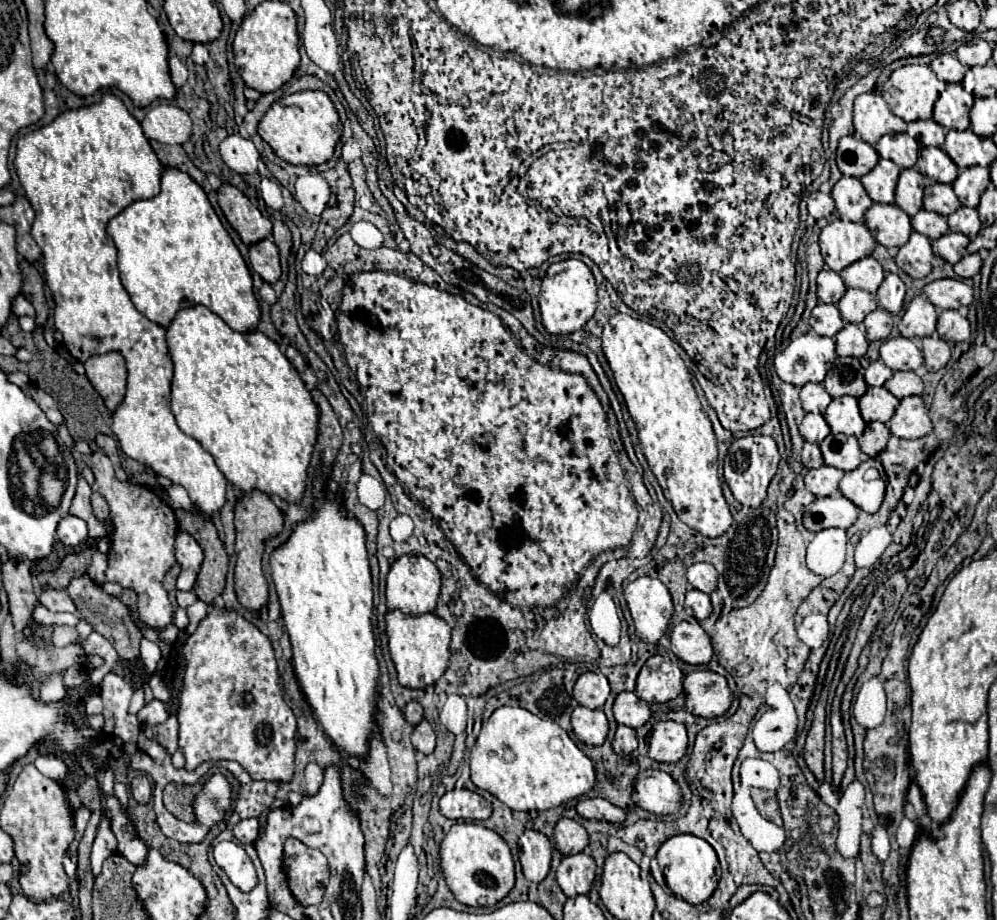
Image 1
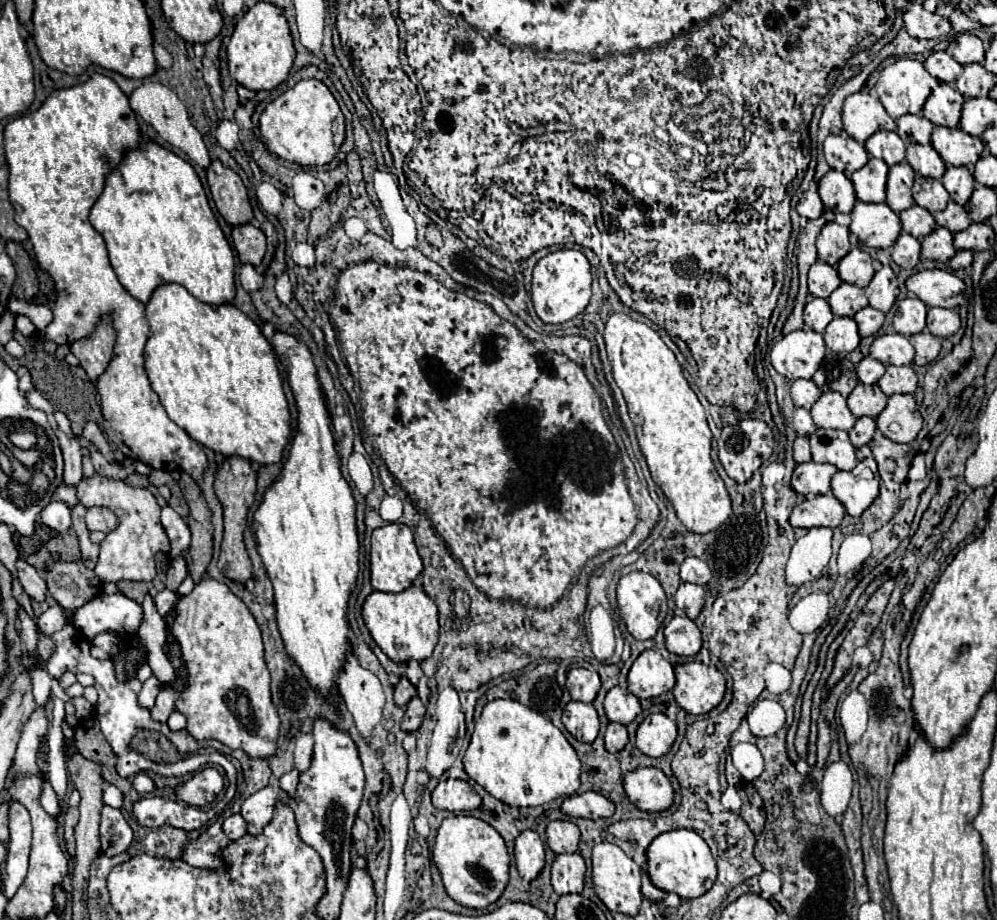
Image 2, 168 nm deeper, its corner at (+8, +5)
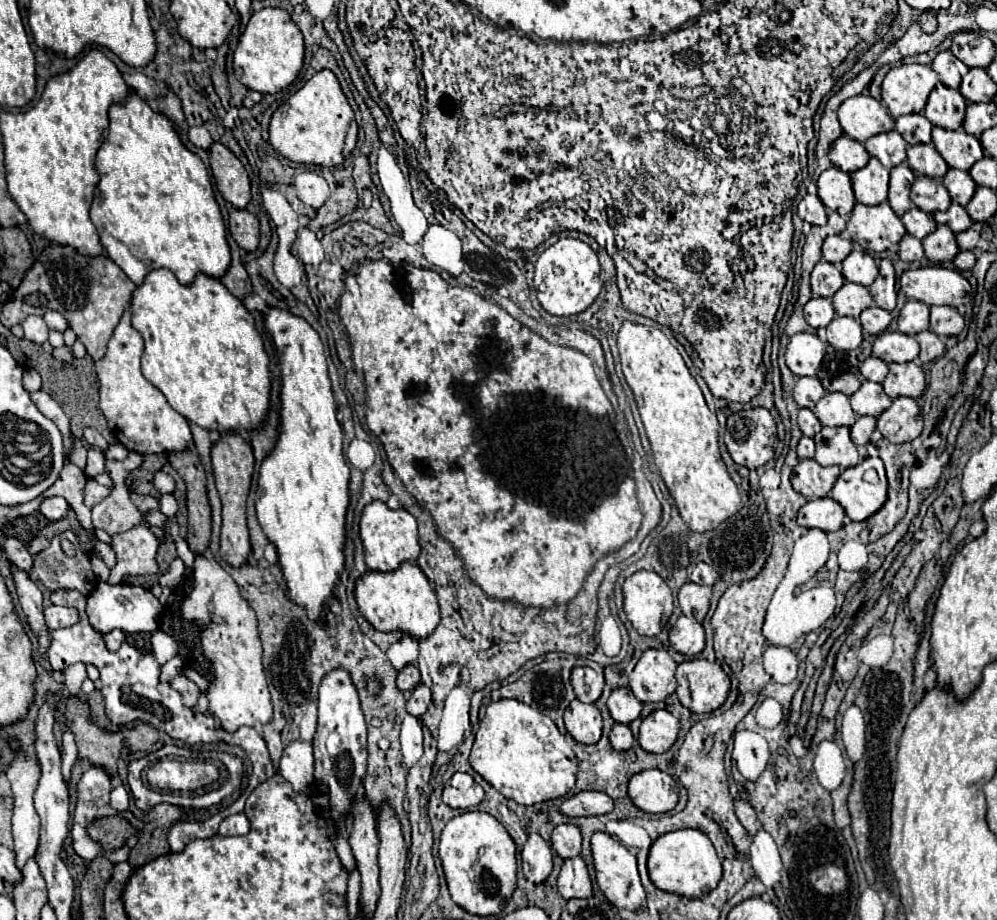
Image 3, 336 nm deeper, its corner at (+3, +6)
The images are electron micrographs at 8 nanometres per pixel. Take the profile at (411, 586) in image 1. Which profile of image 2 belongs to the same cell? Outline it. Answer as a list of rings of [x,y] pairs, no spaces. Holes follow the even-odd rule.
[[[387,523],[371,533],[369,563],[371,563],[369,567],[371,567],[373,589],[385,591],[385,593],[399,593],[399,591],[407,589],[415,581],[415,577],[423,571],[421,557],[413,543],[413,533],[403,523]]]

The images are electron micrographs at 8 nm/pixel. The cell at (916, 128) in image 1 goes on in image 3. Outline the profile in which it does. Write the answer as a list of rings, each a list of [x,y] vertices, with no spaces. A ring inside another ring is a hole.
[[[906,114],[896,120],[896,130],[902,134],[902,138],[914,146],[914,144],[932,144],[930,132],[932,132],[932,122],[922,114]]]

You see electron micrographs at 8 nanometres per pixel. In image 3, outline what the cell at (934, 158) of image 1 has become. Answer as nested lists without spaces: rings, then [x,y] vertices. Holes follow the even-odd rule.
[[[916,144],[908,148],[908,166],[924,176],[942,178],[948,172],[948,164],[938,154],[938,150],[932,144]]]

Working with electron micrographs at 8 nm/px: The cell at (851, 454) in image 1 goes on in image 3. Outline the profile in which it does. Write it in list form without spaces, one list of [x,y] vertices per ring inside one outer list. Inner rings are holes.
[[[822,428],[816,436],[816,462],[822,466],[850,468],[860,462],[858,450],[850,440],[848,428]]]

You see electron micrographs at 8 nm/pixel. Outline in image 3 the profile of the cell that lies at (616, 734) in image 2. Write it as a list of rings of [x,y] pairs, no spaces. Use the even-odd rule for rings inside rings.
[[[614,724],[612,726],[612,732],[610,732],[610,744],[614,750],[630,750],[632,748],[632,732],[626,724]]]

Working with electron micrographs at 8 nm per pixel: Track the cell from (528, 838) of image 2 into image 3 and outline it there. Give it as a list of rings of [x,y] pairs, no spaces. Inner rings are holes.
[[[530,834],[522,848],[522,870],[528,882],[540,884],[552,872],[552,848],[540,834]]]

